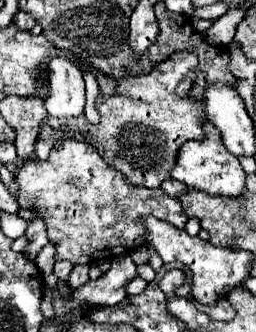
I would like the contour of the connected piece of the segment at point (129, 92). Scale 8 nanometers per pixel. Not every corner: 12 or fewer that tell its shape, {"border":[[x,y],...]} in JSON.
{"border":[[195,53],[99,95],[67,119],[127,183],[159,189],[203,139],[205,101],[175,95]]}

